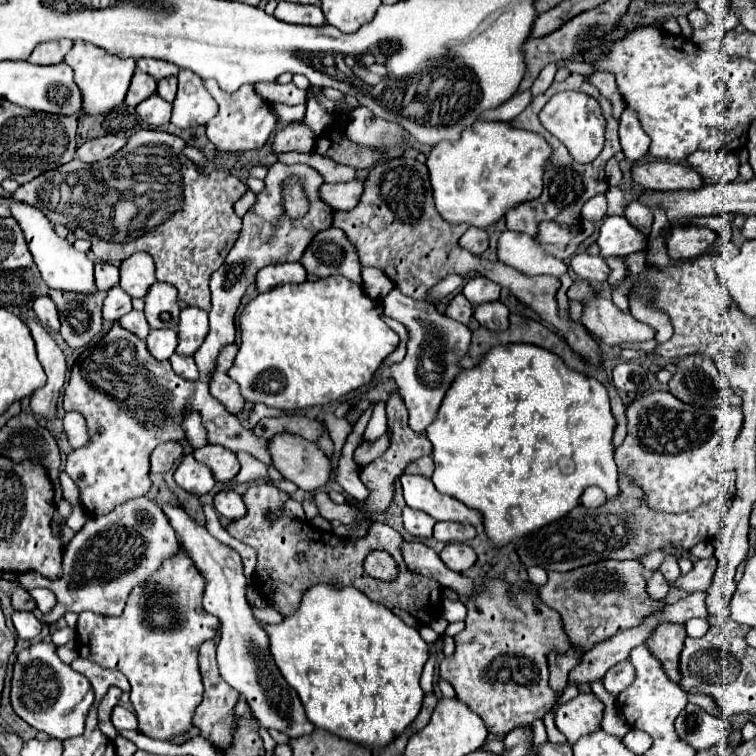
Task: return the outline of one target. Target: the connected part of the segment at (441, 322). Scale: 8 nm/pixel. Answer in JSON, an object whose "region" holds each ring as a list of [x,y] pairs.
{"region":[[[397,289],[389,291],[389,295],[385,295],[385,299],[381,299],[381,301],[385,305],[385,315],[401,321],[409,329],[409,343],[407,343],[405,359],[401,363],[395,363],[395,365],[379,371],[373,377],[373,381],[381,379],[381,377],[395,379],[399,395],[409,411],[409,427],[415,433],[423,435],[427,425],[435,419],[445,391],[449,389],[455,375],[461,371],[461,367],[457,363],[469,349],[471,331],[467,325],[453,321],[447,315],[441,315],[431,303],[405,297]]]}

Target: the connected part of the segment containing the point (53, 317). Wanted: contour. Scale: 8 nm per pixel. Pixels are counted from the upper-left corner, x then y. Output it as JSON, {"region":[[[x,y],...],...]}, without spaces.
{"region":[[[39,297],[39,299],[35,299],[33,311],[35,311],[35,315],[37,315],[37,319],[41,321],[43,327],[47,327],[49,331],[59,331],[57,307],[51,301],[51,297]]]}

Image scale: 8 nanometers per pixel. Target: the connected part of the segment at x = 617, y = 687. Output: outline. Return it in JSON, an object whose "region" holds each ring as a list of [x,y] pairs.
{"region":[[[627,659],[627,661],[621,661],[607,671],[607,675],[603,677],[603,685],[609,693],[619,695],[625,687],[629,687],[629,683],[633,683],[633,679],[635,679],[635,667]]]}

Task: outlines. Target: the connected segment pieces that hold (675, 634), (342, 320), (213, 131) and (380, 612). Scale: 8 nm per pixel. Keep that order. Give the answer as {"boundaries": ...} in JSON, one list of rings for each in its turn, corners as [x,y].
{"boundaries":[[[[665,623],[661,627],[657,627],[657,631],[649,637],[649,641],[645,643],[649,647],[649,651],[653,655],[657,655],[657,659],[661,661],[665,673],[669,675],[669,679],[673,679],[675,683],[681,681],[681,673],[679,673],[679,653],[683,647],[687,633],[685,633],[685,625],[673,625],[673,623]]],[[[339,275],[275,287],[257,295],[241,311],[241,347],[235,365],[229,369],[229,377],[241,385],[241,393],[247,401],[265,403],[283,411],[337,401],[367,385],[381,361],[399,345],[399,335],[381,319],[381,315],[381,301],[369,299],[359,283]]],[[[205,79],[203,85],[219,105],[219,113],[207,123],[207,137],[215,147],[221,151],[247,151],[259,149],[269,141],[271,133],[277,127],[277,117],[271,113],[271,103],[257,95],[253,85],[239,87],[235,93],[221,91],[213,79]]],[[[313,585],[301,597],[299,609],[277,625],[263,625],[269,635],[269,651],[285,681],[297,691],[307,719],[343,739],[365,747],[389,745],[419,715],[423,691],[419,679],[429,659],[429,645],[415,627],[405,625],[391,609],[367,599],[353,587]]]]}

